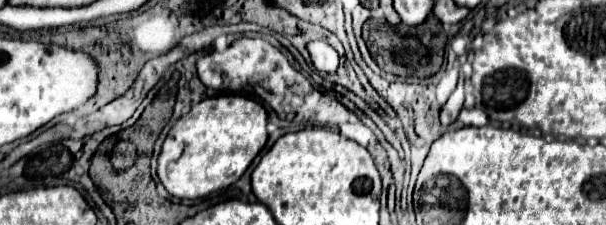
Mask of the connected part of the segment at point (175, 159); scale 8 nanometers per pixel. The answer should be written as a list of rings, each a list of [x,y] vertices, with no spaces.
[[[217,95],[197,103],[169,131],[157,175],[169,195],[199,199],[233,185],[267,143],[267,111],[245,95]]]

